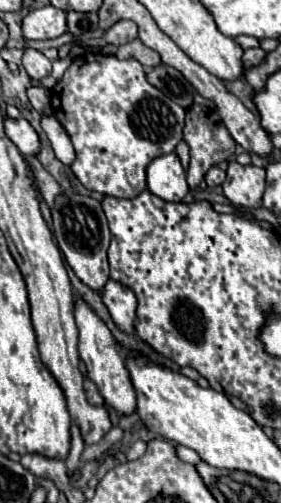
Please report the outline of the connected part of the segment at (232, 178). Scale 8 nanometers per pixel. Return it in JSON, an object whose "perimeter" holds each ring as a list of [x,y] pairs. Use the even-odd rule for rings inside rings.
{"perimeter":[[[229,161],[227,179],[223,183],[223,195],[235,207],[243,209],[259,207],[263,191],[265,191],[265,169]]]}

